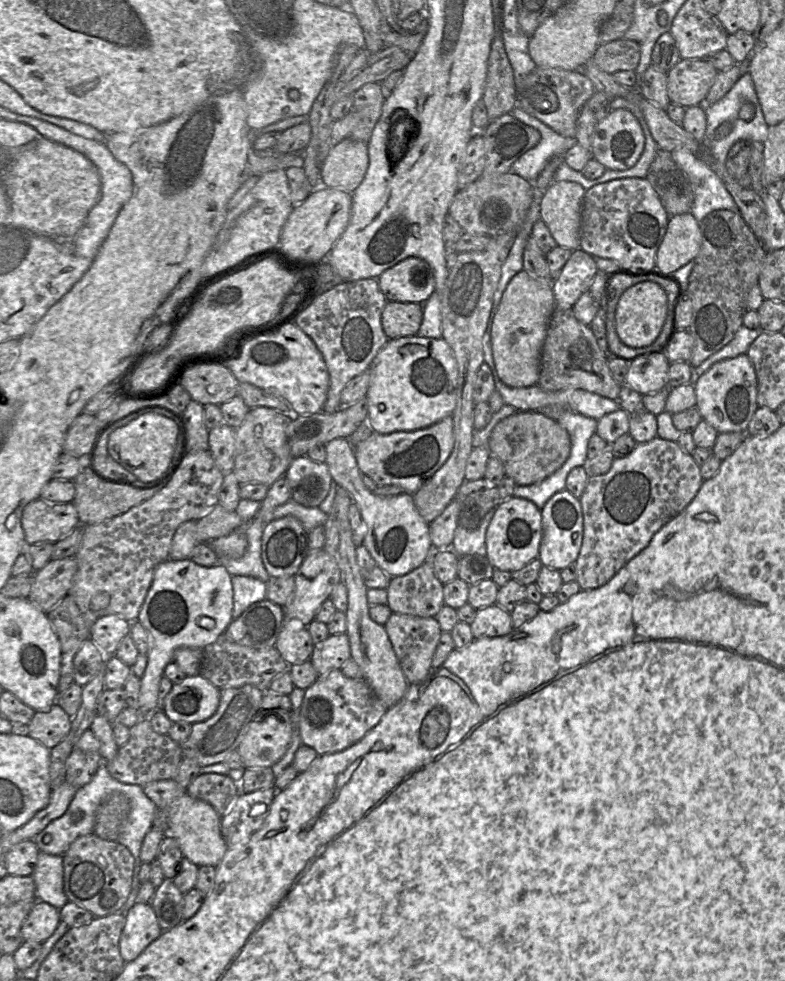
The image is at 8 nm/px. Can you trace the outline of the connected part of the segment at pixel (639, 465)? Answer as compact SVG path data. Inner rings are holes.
M658 436L648 442L637 443L625 457L615 458L607 473L590 475L579 498L583 515L583 541L575 564L576 582L581 590L596 589L609 582L631 559L648 546L664 525L695 498L702 484L700 466L692 455L684 452L677 442Z

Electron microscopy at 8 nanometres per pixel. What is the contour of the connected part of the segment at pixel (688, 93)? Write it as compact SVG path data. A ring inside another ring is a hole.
M707 59L679 60L667 73L667 94L670 103L684 108L704 105L717 73L717 69Z

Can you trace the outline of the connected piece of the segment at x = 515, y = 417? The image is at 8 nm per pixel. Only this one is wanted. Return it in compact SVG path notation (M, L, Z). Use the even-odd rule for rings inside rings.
M516 411L499 421L487 442L490 453L502 463L505 475L518 486L538 483L562 467L571 451L567 430L541 411Z

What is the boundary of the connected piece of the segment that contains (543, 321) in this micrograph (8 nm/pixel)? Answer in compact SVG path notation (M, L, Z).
M524 270L509 281L491 329L494 364L506 386L523 388L538 384L542 347L556 306L551 283L539 281Z

